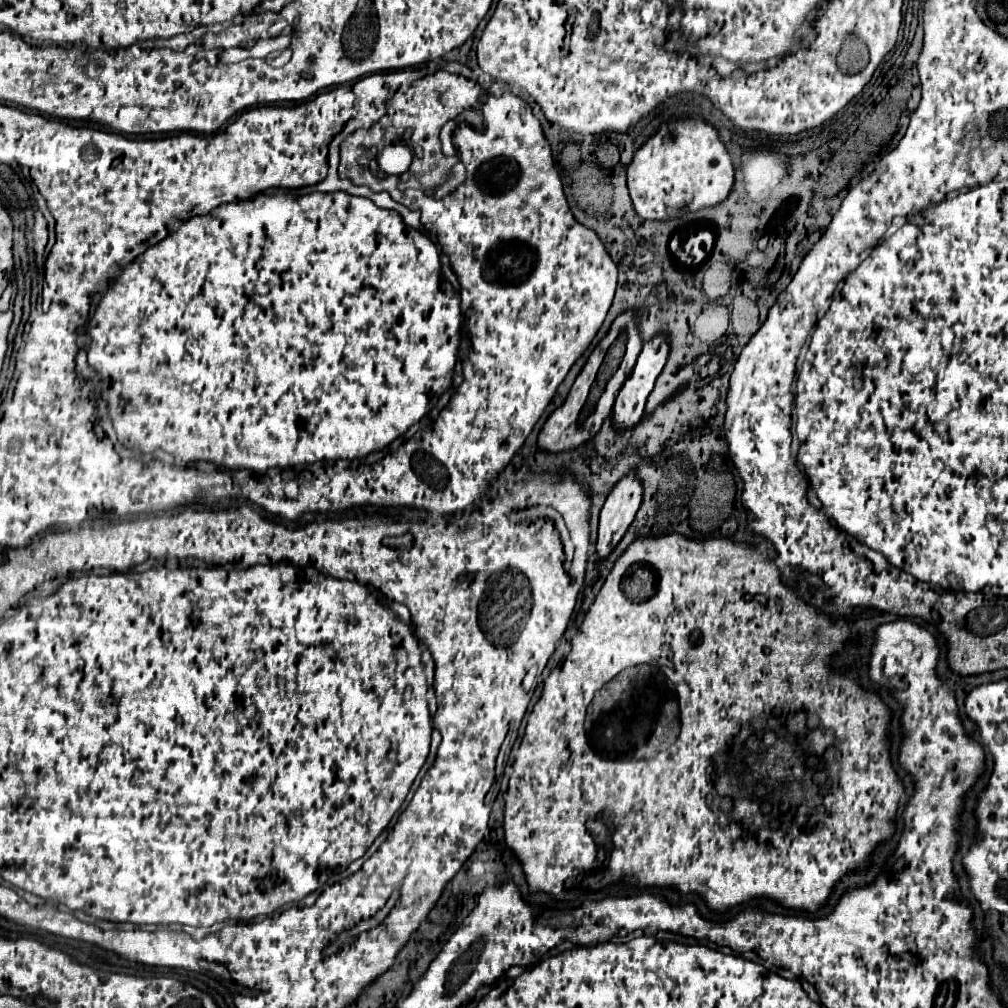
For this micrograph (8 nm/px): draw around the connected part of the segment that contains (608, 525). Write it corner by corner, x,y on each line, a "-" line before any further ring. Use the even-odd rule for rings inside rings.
635,472
623,476
609,492
599,518
597,554
601,560
609,556
609,552
619,544
619,540
627,532
629,524
633,522
641,506
641,496
643,496
643,486
641,480
637,480

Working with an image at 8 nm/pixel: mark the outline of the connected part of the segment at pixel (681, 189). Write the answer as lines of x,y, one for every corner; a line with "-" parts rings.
681,118
663,122
657,132
635,152
631,164
627,166
627,186
633,200
633,208
645,220
667,220
675,218
683,212
695,212
699,208
717,206
723,202
733,186
733,162
719,140
719,132
707,124
705,120
697,118

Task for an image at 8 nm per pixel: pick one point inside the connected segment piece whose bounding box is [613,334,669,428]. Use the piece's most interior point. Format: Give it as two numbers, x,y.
629,405

